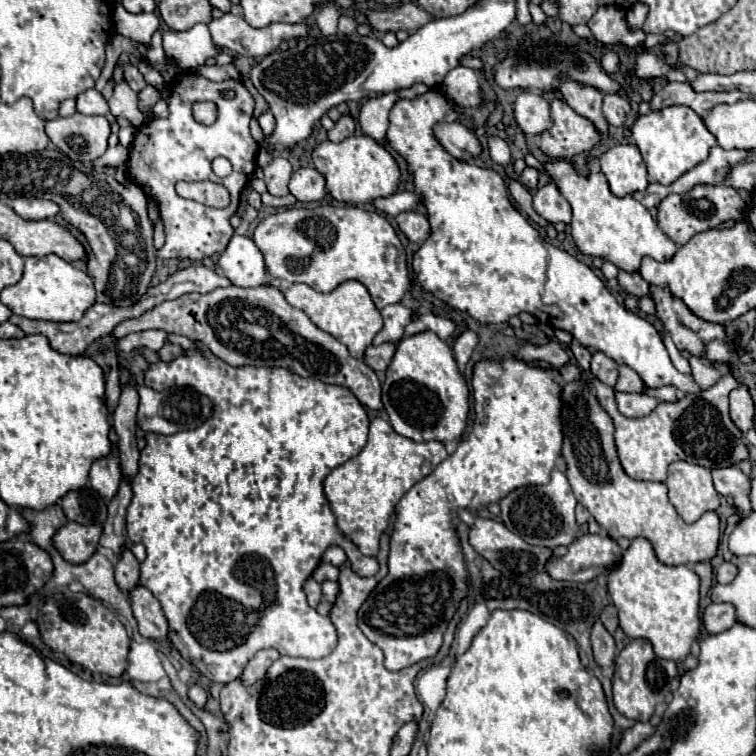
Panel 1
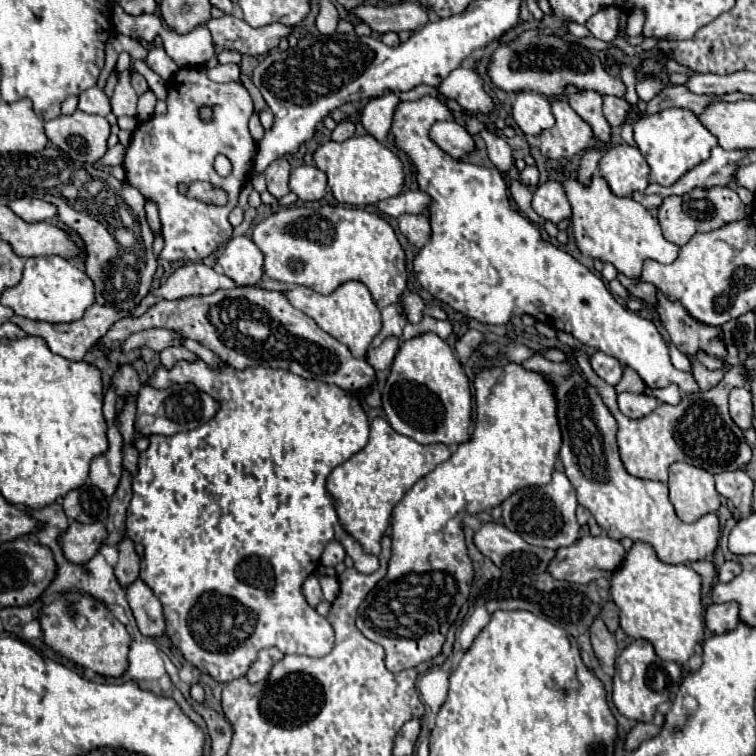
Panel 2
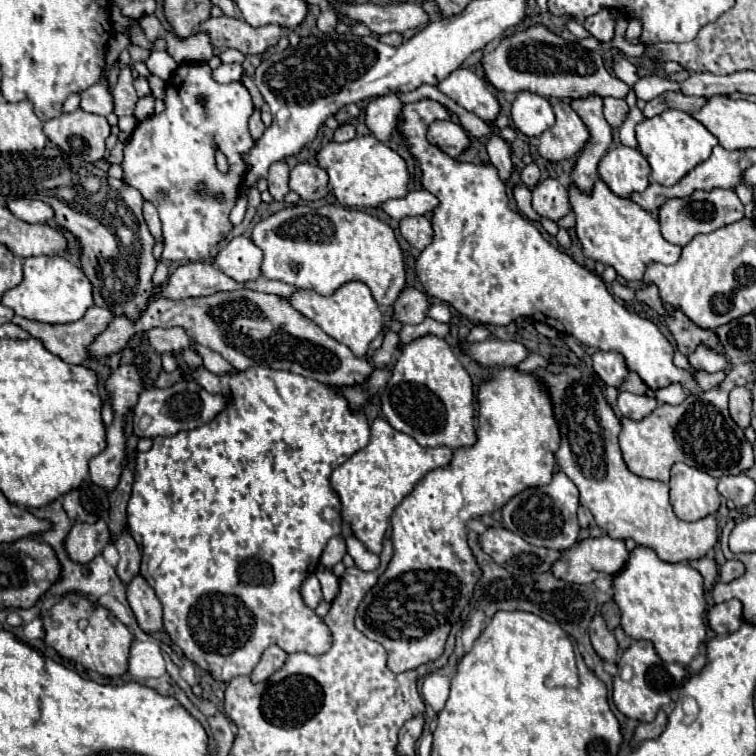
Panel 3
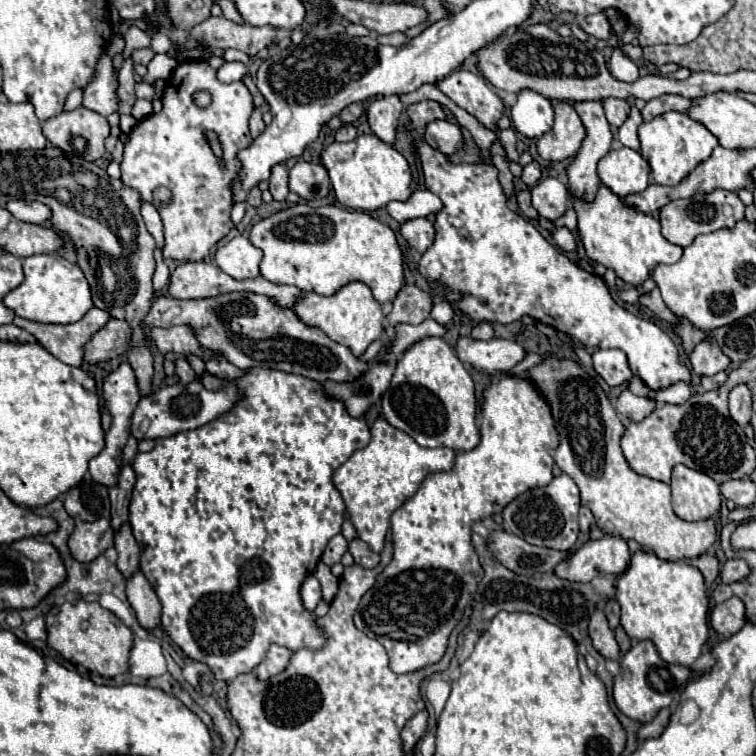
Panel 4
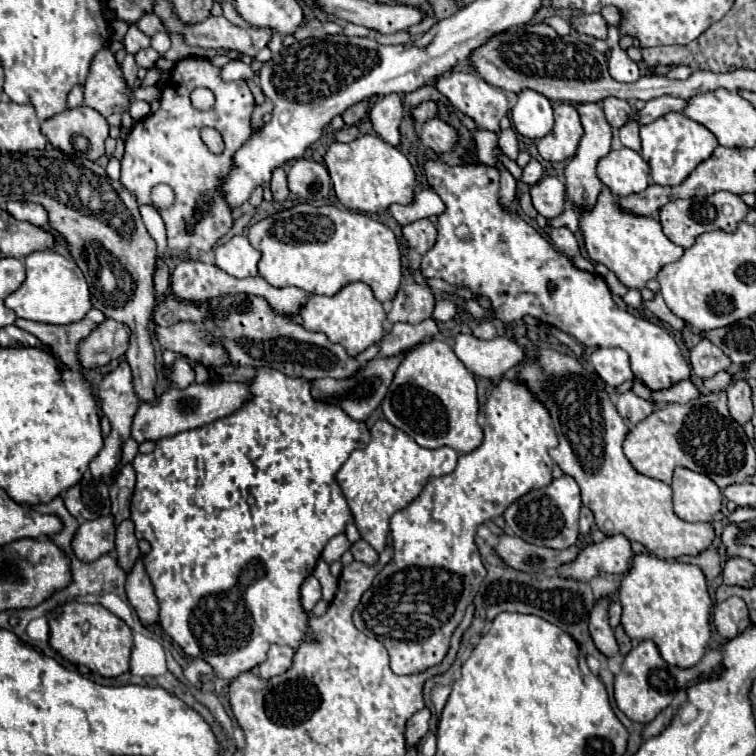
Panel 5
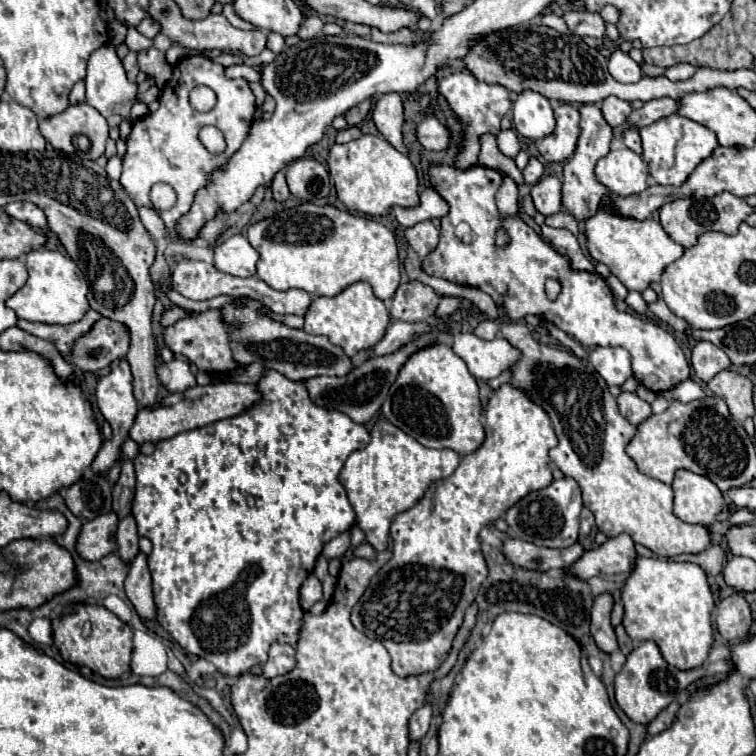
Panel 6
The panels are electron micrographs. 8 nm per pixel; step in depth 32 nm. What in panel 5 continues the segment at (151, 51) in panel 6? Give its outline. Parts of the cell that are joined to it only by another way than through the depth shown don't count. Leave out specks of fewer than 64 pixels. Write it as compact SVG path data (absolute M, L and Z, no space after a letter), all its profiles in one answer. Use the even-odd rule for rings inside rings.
M146 48L135 54L135 60L138 66L142 66L145 70L149 70L150 66L158 60L158 56L160 56L158 52L154 52L152 48Z

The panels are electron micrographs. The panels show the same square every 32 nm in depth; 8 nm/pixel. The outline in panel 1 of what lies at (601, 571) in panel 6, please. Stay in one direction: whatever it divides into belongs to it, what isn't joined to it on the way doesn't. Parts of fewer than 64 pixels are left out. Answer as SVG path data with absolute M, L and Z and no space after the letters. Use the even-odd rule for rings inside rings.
M582 534L570 546L552 550L546 572L554 580L588 582L598 568L612 568L620 560L622 550L606 534Z

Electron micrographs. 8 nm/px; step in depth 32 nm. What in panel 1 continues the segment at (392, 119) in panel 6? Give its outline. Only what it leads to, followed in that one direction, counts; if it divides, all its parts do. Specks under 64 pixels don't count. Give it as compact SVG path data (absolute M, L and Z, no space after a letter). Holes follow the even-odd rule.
M386 92L378 98L370 98L362 108L358 116L358 124L366 136L372 140L382 140L386 136L388 128L388 112L398 100L396 92Z

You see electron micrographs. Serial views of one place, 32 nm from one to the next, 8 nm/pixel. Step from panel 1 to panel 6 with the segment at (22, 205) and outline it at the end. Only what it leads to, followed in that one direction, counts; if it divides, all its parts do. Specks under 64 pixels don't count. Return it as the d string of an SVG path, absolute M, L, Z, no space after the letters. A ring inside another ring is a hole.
M12 202L6 206L6 214L16 218L16 220L22 220L34 228L44 228L46 226L46 216L44 216L44 210L32 202Z

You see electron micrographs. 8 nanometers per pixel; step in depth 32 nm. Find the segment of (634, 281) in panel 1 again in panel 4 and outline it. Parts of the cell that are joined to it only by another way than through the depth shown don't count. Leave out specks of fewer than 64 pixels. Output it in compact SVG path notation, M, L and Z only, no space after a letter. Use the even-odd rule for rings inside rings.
M654 288L654 290L650 290L650 292L646 292L646 294L640 294L640 300L638 300L642 306L648 306L652 312L656 312L662 320L666 320L666 322L670 322L670 324L676 324L678 320L672 316L672 312L668 310L668 306L664 304L664 300L660 298L660 290L658 288Z

